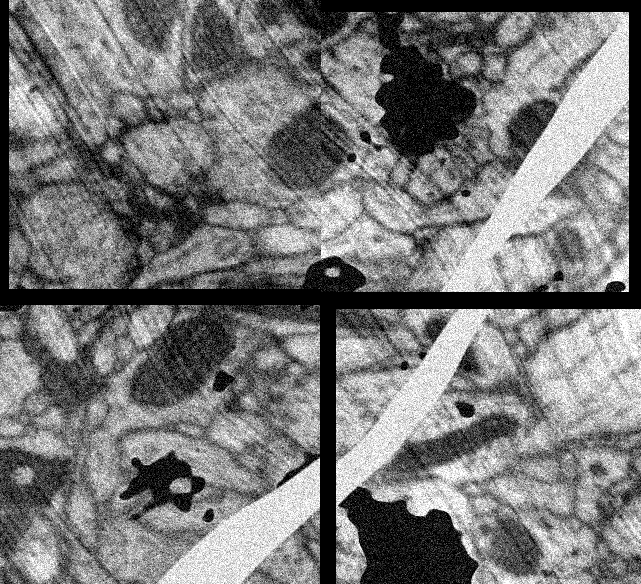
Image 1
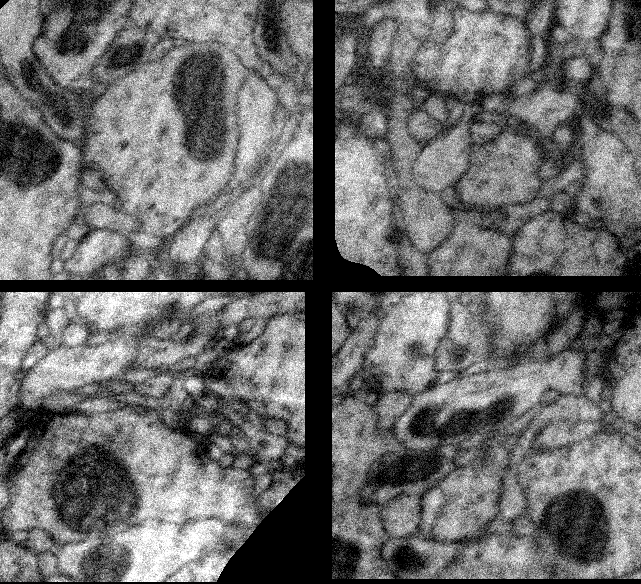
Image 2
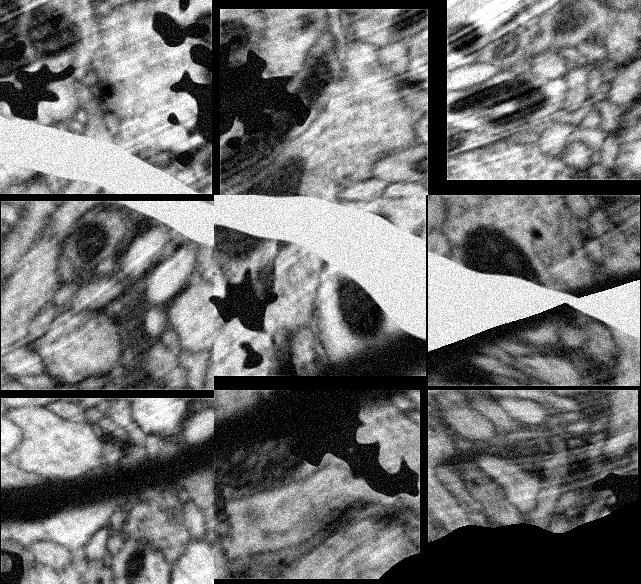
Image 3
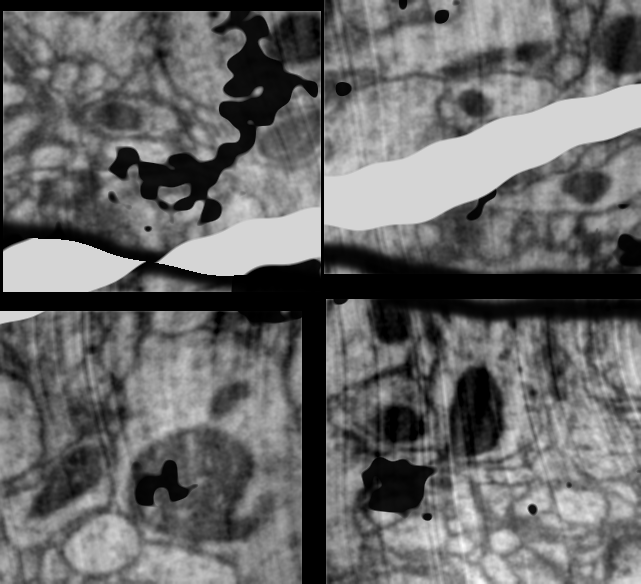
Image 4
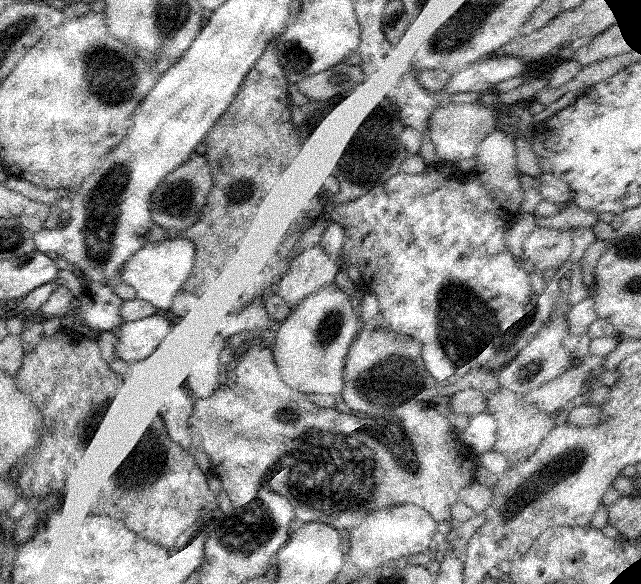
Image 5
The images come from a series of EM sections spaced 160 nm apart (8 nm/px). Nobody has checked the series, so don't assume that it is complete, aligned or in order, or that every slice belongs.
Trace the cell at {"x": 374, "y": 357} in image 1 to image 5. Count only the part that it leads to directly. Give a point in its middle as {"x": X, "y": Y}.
{"x": 312, "y": 270}

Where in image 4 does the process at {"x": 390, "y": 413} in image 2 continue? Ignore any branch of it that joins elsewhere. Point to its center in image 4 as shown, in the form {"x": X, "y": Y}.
{"x": 632, "y": 169}

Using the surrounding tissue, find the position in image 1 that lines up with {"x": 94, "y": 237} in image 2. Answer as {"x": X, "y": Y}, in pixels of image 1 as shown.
{"x": 149, "y": 125}

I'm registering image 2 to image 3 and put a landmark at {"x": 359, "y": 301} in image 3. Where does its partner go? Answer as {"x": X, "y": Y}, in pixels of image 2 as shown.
{"x": 431, "y": 556}

